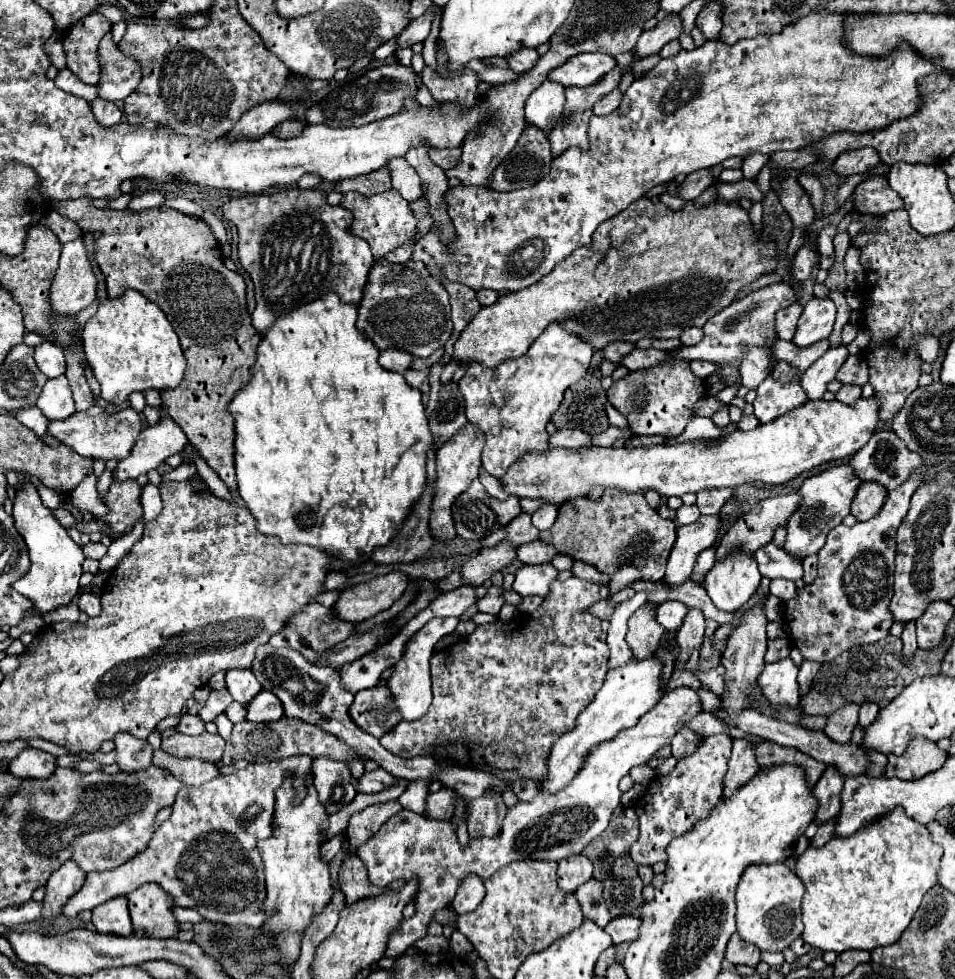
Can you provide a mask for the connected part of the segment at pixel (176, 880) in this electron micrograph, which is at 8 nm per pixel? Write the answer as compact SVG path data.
M297 755L269 763L249 763L245 769L219 775L205 785L183 787L173 803L171 817L155 831L149 847L117 869L89 873L85 885L69 897L61 913L77 917L85 909L95 909L145 883L155 883L169 893L175 905L191 907L209 921L229 925L245 923L251 927L263 925L267 919L263 909L265 873L255 841L267 839L273 833L275 789L281 785L283 773L287 769L297 773L295 787L303 795L303 781L311 771L311 761L307 755Z

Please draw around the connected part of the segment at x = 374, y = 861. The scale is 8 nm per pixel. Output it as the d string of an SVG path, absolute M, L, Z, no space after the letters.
M677 687L661 697L661 701L645 713L635 727L621 731L613 741L597 745L587 757L581 773L571 781L561 793L545 793L541 787L537 797L529 803L519 801L507 811L503 831L495 839L471 839L467 849L461 849L455 831L449 821L429 821L425 815L417 815L409 809L401 809L393 815L379 833L369 839L357 851L357 857L369 869L369 881L377 887L387 887L395 879L419 877L419 903L417 913L401 923L401 929L391 937L387 957L399 957L417 939L427 935L427 925L433 921L437 909L451 905L455 891L467 875L475 873L481 879L491 877L497 869L511 861L521 859L551 859L561 861L571 855L579 855L581 849L599 833L607 829L609 817L621 803L619 781L637 765L647 765L647 761L665 745L671 743L675 733L703 711L701 697L691 687Z

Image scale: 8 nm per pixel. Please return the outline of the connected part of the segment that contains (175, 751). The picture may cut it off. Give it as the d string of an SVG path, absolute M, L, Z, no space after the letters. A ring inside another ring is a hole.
M203 731L201 735L195 735L195 737L177 733L175 737L163 739L161 749L165 753L169 753L171 757L179 757L179 759L197 757L197 759L203 759L209 763L219 763L223 757L225 741L217 733L207 733L207 731Z

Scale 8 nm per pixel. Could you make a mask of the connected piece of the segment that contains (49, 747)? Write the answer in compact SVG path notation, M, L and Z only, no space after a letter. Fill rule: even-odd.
M31 738L26 741L31 747L37 747L37 749L41 749L41 751L47 751L47 753L51 753L51 755L55 755L55 757L69 753L69 751L65 751L63 747L57 747L57 745L53 745L53 743L49 743L49 741L43 741L43 739Z

